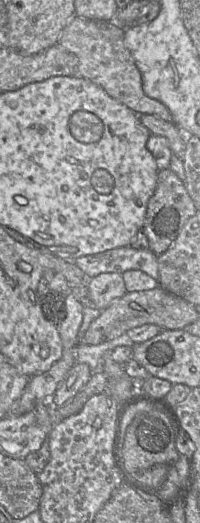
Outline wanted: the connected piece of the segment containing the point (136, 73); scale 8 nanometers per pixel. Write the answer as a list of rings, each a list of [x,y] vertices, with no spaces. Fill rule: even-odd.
[[[73,16],[65,26],[58,43],[77,57],[77,72],[72,76],[79,76],[101,86],[111,97],[118,100],[136,114],[151,114],[165,121],[173,122],[168,108],[160,101],[147,96],[143,91],[142,77],[135,61],[125,45],[124,34],[126,27],[118,25],[115,21],[95,21]]]

